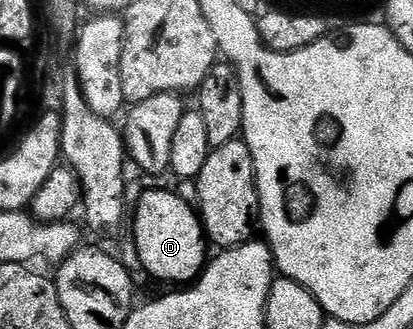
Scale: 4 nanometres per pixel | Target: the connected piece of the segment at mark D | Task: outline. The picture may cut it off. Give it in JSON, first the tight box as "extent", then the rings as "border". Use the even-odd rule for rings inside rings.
{"extent":[135,189,208,282],"border":[[[148,189],[140,198],[135,211],[135,243],[139,248],[139,261],[155,282],[193,282],[208,264],[208,238],[199,214],[191,202],[189,205],[180,196],[166,189]]]}

